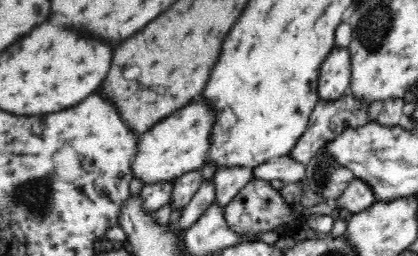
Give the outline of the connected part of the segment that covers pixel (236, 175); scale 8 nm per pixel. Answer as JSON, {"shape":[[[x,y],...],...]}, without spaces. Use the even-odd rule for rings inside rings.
{"shape":[[[246,166],[219,168],[214,173],[212,182],[215,187],[215,200],[218,206],[226,207],[242,188],[251,180],[253,169]]]}

